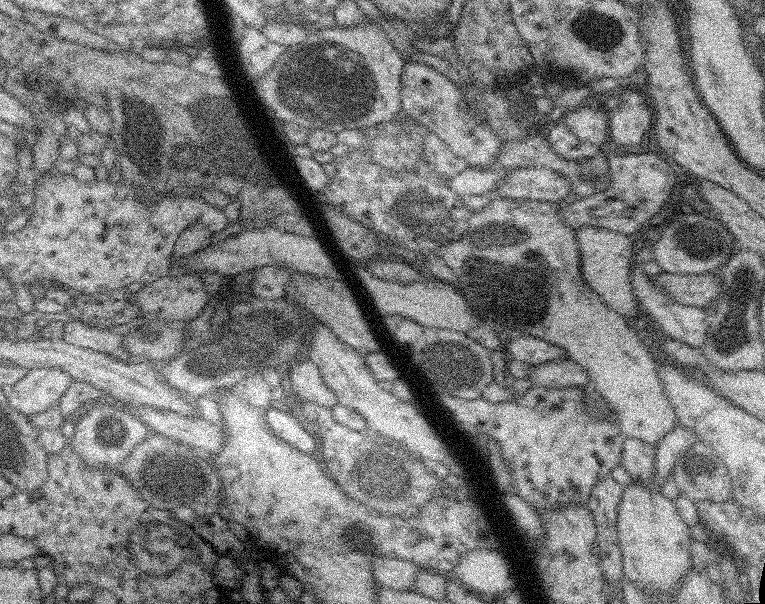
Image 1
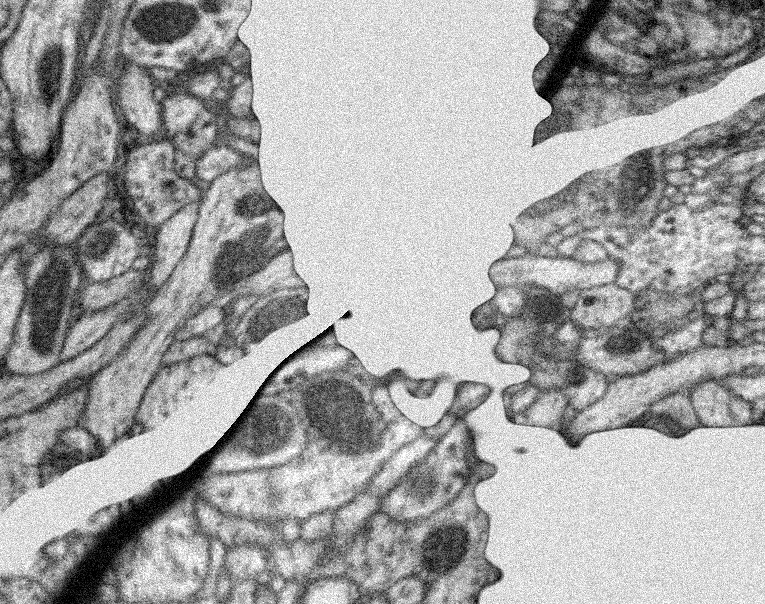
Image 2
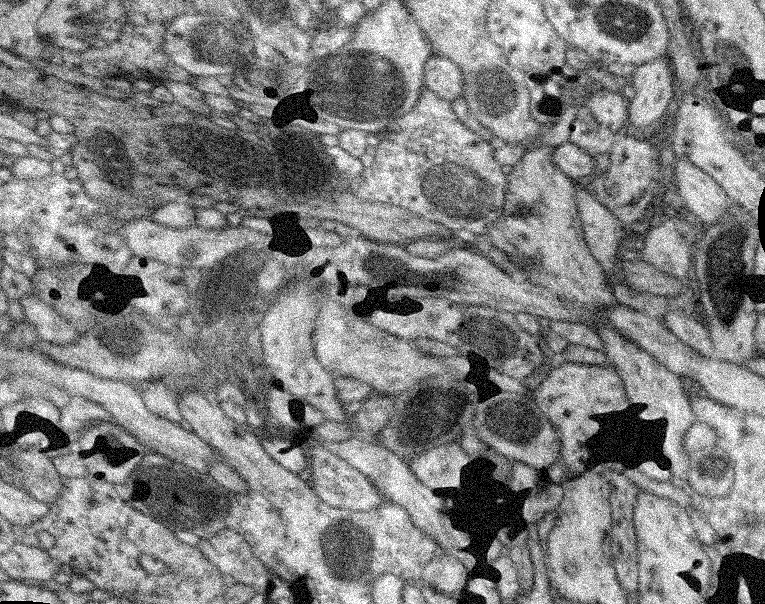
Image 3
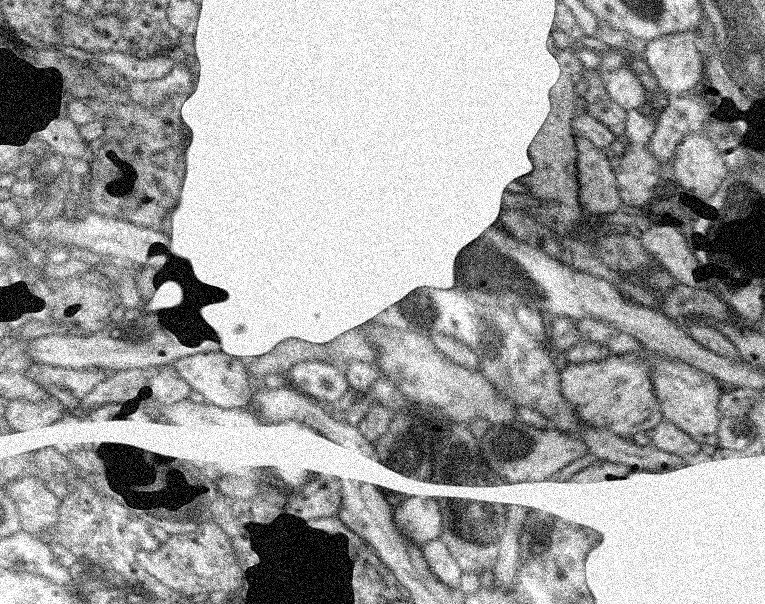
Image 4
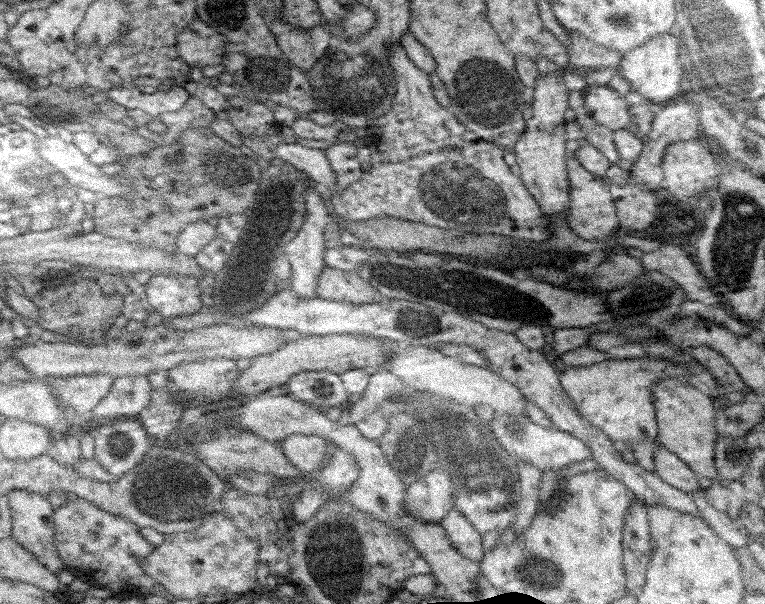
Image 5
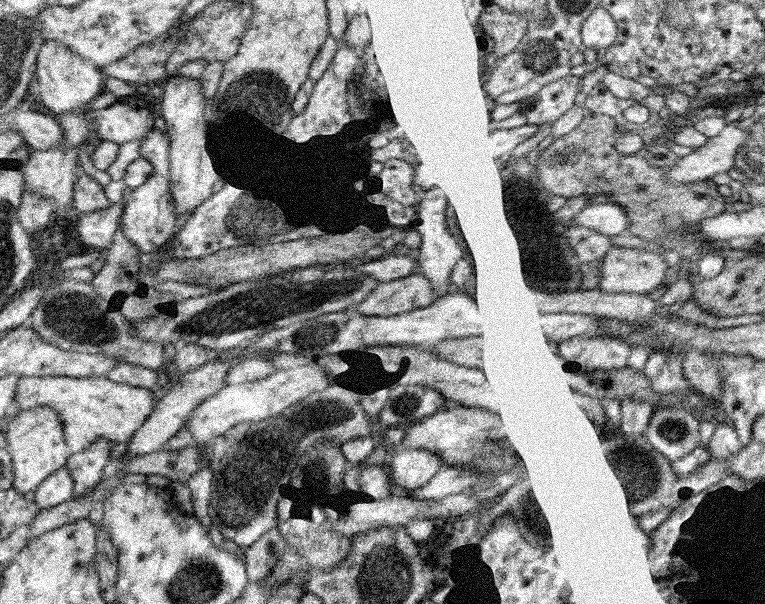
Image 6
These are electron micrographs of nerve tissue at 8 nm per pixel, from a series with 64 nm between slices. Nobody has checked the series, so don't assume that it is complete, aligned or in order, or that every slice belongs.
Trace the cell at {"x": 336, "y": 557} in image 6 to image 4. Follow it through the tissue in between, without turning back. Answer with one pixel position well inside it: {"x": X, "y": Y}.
{"x": 418, "y": 517}

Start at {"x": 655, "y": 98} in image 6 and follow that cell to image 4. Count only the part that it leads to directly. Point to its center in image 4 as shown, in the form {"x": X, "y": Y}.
{"x": 179, "y": 80}

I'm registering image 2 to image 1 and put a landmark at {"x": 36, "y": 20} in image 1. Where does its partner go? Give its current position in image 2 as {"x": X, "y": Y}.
{"x": 721, "y": 60}

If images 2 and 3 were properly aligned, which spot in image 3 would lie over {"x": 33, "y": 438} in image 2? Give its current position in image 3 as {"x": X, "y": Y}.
{"x": 733, "y": 439}

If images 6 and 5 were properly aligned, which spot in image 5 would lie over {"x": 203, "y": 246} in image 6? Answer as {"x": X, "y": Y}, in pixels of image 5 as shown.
{"x": 531, "y": 233}

